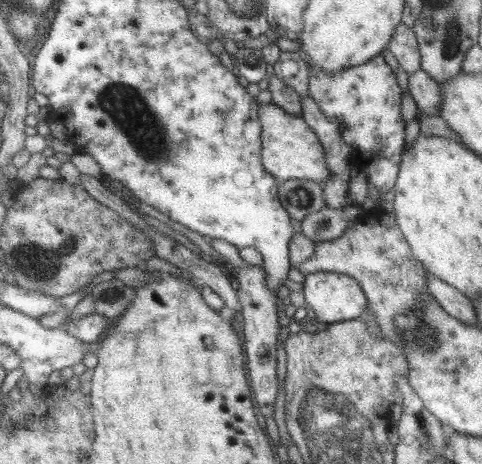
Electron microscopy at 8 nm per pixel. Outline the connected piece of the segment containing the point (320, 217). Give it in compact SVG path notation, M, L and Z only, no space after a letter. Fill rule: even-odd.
M348 204L343 209L324 206L301 220L302 234L314 244L338 238L360 214L361 208L354 204Z

